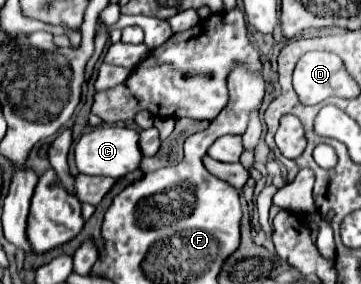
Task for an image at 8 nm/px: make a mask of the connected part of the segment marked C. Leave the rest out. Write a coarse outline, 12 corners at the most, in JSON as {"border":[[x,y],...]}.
{"border":[[86,132],[74,162],[82,174],[122,178],[140,166],[138,132]]}

